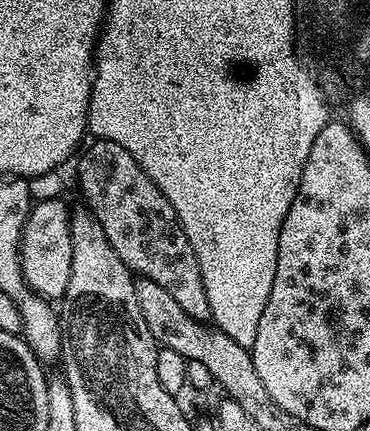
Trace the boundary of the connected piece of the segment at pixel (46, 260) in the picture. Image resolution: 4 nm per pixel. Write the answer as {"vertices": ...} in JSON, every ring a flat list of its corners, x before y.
{"vertices":[[54,195,45,201,36,201,29,208,28,218,20,240,22,275,32,292,56,303,63,298,66,283,70,283,70,205]]}

